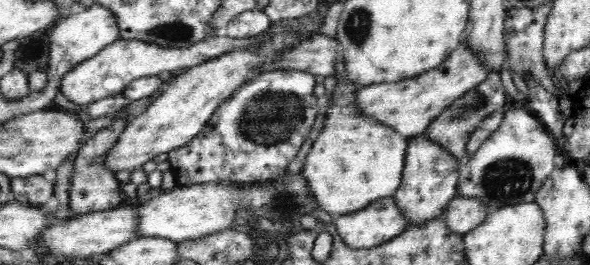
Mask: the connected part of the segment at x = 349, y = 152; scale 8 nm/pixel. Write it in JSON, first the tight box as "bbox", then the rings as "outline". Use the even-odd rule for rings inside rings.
{"bbox":[302,74,408,217],"outline":[[[335,74],[337,85],[332,93],[331,109],[327,110],[325,125],[304,162],[302,176],[314,195],[316,209],[327,211],[333,217],[361,211],[377,199],[391,197],[402,183],[408,138],[391,127],[375,123],[356,108],[356,83],[349,83],[344,74]]]}

